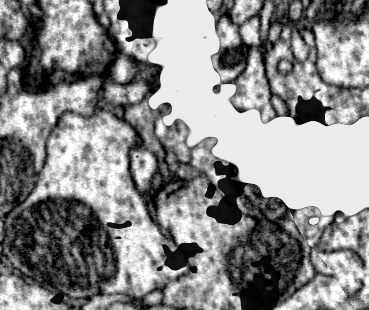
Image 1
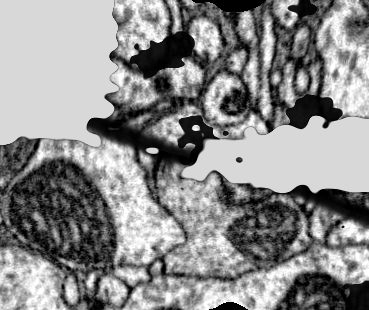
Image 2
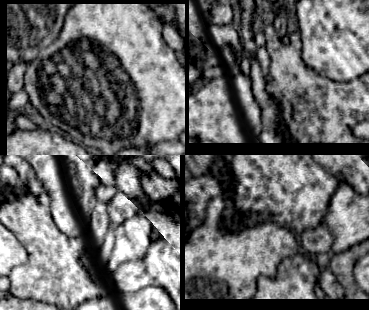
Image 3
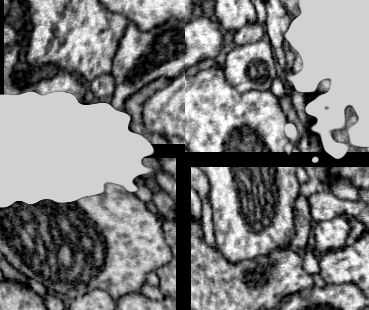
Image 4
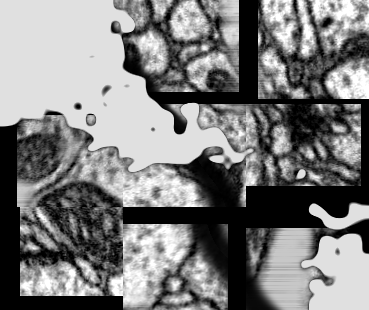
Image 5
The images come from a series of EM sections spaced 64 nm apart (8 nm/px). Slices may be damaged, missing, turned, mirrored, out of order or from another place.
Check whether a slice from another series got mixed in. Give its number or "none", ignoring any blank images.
none

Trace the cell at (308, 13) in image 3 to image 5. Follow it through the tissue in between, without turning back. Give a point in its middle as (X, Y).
(354, 85)

